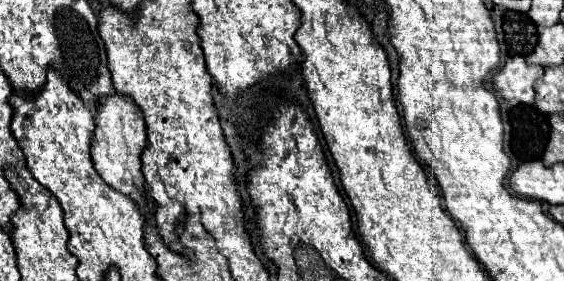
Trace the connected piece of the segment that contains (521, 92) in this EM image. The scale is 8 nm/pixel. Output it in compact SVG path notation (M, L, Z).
M512 56L494 76L490 76L490 84L506 102L532 104L534 82L540 78L540 74L544 74L542 66L532 66L526 64L522 56Z

